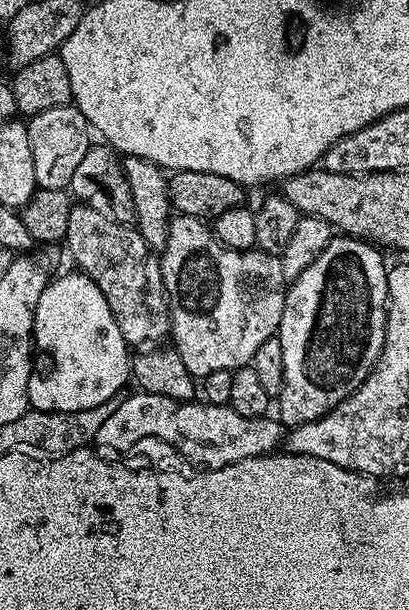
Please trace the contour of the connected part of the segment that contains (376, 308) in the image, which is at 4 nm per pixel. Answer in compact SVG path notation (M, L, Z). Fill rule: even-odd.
M332 237L331 243L288 285L278 338L281 342L284 382L277 395L278 421L294 428L325 416L345 400L375 367L385 340L388 263L383 263L380 247L362 238Z

